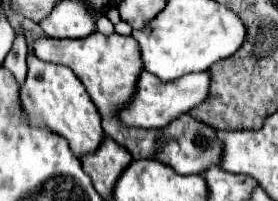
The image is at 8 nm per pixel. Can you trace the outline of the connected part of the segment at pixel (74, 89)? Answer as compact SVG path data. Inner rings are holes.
M28 56L28 76L20 92L24 112L34 126L42 126L68 140L70 150L76 158L96 152L104 140L104 130L100 126L100 114L90 100L84 84L68 66L40 62L36 56Z

